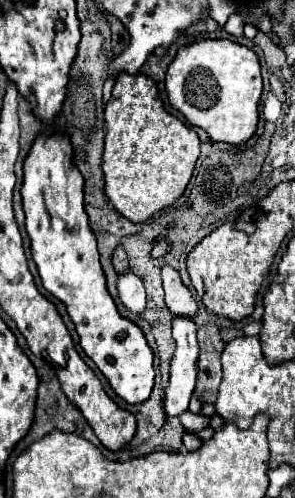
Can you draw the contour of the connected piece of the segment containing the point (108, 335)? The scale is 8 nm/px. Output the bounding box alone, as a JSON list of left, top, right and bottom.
[21,135,155,403]

